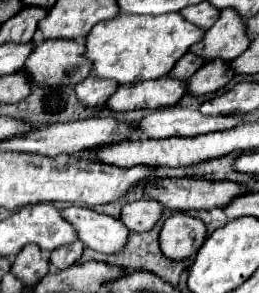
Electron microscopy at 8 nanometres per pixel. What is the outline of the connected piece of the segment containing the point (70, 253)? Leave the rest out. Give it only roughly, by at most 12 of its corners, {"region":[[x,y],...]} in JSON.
{"region":[[81,241],[63,245],[51,253],[51,265],[61,271],[79,261]]}

